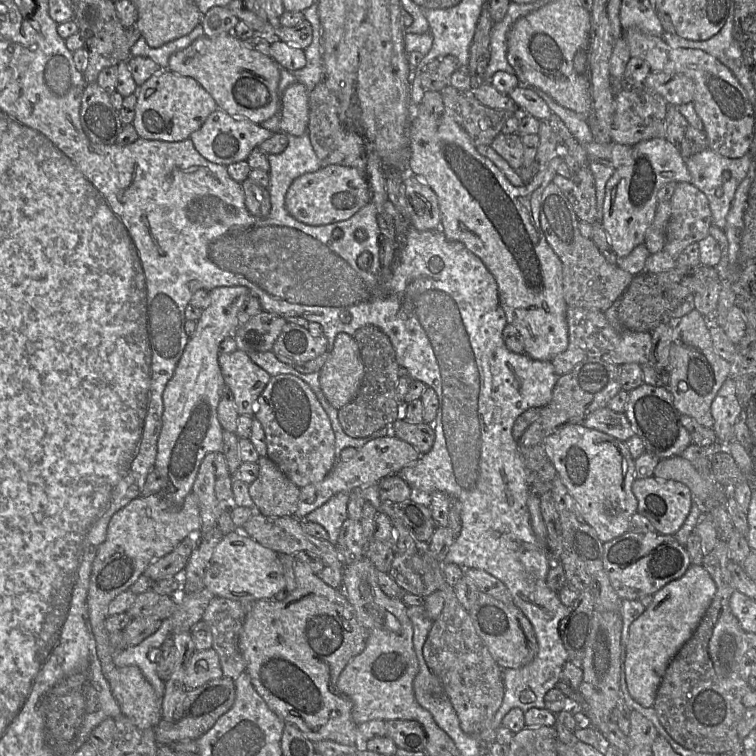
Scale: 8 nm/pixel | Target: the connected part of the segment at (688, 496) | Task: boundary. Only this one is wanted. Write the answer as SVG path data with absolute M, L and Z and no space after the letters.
M654 476L636 479L632 484L632 492L638 502L637 512L651 522L656 532L663 535L673 536L680 529L694 503L693 495L686 485L675 480L660 480Z

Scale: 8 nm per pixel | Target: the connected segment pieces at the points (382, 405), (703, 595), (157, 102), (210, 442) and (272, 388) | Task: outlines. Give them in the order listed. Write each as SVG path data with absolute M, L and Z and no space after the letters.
M365 325L359 328L353 337L358 344L365 372L357 395L347 405L338 409L338 418L347 435L364 438L384 427L391 427L402 416L403 402L400 402L396 395L400 365L390 338L379 327Z
M690 565L684 575L669 582L654 595L651 604L629 627L623 669L631 697L646 708L653 707L665 671L681 647L692 637L716 592L716 584L702 565Z
M162 69L136 90L133 125L139 138L168 142L189 139L207 117L218 109L213 97L192 77Z
M222 286L210 290L209 305L203 309L197 321L195 332L189 337L183 354L163 392L162 428L158 438L156 468L166 478L165 499L174 506L180 506L192 492L199 467L210 452L223 452L223 428L218 419L218 403L225 387L219 364L220 344L228 336L234 336L239 327L238 312L243 303L251 296L245 286Z
M292 374L271 376L256 402L253 417L260 421L264 429L267 457L299 488L323 480L334 467L335 435L330 419L313 390L302 379Z

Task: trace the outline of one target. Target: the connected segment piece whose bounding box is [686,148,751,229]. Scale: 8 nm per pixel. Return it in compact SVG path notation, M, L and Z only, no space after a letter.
M709 148L693 154L686 160L691 183L706 195L712 213L712 223L720 229L724 229L735 192L748 173L750 162L750 153L740 158L727 158Z

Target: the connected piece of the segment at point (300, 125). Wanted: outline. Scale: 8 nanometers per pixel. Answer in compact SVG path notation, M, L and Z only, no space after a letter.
M295 82L280 96L280 120L278 131L300 136L308 131L309 105L306 87Z

